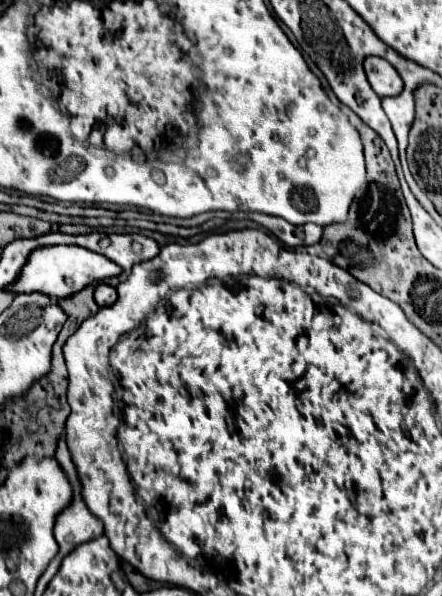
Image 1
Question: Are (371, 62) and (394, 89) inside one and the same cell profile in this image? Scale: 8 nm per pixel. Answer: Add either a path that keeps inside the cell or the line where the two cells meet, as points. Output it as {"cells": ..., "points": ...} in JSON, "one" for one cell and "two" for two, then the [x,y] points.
{"cells":"one","points":[[396,82]]}

